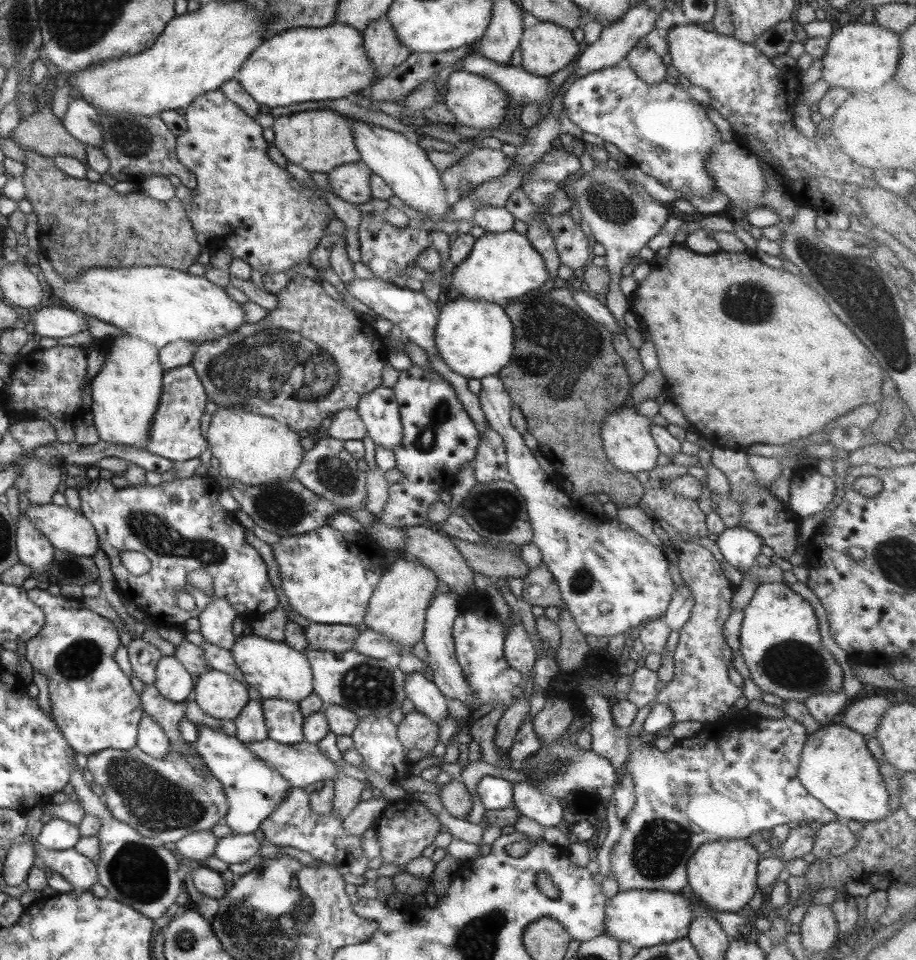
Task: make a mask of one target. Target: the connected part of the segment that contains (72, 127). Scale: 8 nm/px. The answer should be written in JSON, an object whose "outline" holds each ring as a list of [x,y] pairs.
{"outline":[[[68,97],[67,112],[61,124],[67,133],[85,146],[95,146],[100,149],[102,144],[101,126],[98,111],[83,99],[70,99]]]}

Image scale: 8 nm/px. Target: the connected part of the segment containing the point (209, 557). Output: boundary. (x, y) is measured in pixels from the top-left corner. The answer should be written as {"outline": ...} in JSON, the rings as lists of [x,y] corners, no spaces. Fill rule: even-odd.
{"outline":[[[207,470],[199,471],[189,478],[173,478],[170,482],[161,482],[157,486],[140,484],[117,488],[111,481],[97,477],[87,480],[84,487],[77,488],[80,498],[79,511],[91,522],[96,532],[99,551],[109,557],[111,573],[118,592],[142,610],[145,619],[151,621],[154,626],[182,626],[186,619],[197,618],[201,610],[216,598],[222,600],[225,597],[230,608],[233,608],[240,618],[260,617],[278,606],[275,590],[267,577],[265,563],[259,553],[246,542],[245,528],[239,524],[233,513],[225,511],[217,501],[221,491],[220,482],[214,473]],[[127,550],[141,552],[149,559],[150,566],[146,574],[133,577],[127,572],[119,560],[119,553]],[[191,570],[203,570],[203,573],[211,578],[211,597],[192,592],[187,583],[187,576]],[[182,596],[191,601],[190,608],[181,605],[178,598]]]}

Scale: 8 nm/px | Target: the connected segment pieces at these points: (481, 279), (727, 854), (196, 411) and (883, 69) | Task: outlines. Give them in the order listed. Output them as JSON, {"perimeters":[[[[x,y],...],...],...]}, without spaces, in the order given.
{"perimeters":[[[[509,230],[499,234],[485,233],[475,239],[467,258],[453,268],[450,286],[459,297],[505,306],[511,298],[536,292],[548,279],[549,273],[541,255],[533,249],[526,236]]],[[[747,839],[701,843],[686,862],[686,879],[692,896],[715,911],[737,912],[751,900],[758,889],[756,869],[760,857]]],[[[190,364],[163,370],[159,405],[157,405],[157,411],[149,425],[149,439],[147,439],[144,449],[174,463],[205,457],[208,444],[201,435],[199,424],[201,415],[205,412],[207,398],[204,388]]],[[[857,18],[854,22],[842,25],[836,31],[832,31],[825,46],[825,54],[821,56],[821,79],[828,84],[829,89],[835,87],[849,89],[850,95],[855,91],[873,90],[885,84],[893,78],[899,62],[899,35],[877,24],[867,21],[865,18]]]]}

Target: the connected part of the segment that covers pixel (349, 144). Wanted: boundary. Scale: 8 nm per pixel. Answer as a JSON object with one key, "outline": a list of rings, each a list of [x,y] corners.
{"outline":[[[316,109],[298,112],[289,116],[274,118],[274,140],[271,145],[275,147],[287,162],[312,172],[329,173],[337,166],[360,162],[359,151],[353,143],[352,120],[340,114],[334,114],[329,109]]]}

